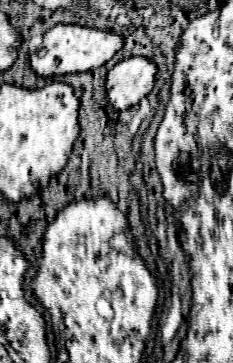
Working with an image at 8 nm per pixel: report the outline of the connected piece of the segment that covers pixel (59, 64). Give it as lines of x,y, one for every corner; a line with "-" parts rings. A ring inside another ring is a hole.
56,25
44,35
44,43
36,53
30,53
30,67
40,77
66,73
82,73
108,63
124,45
124,37
114,29
94,29
82,25

